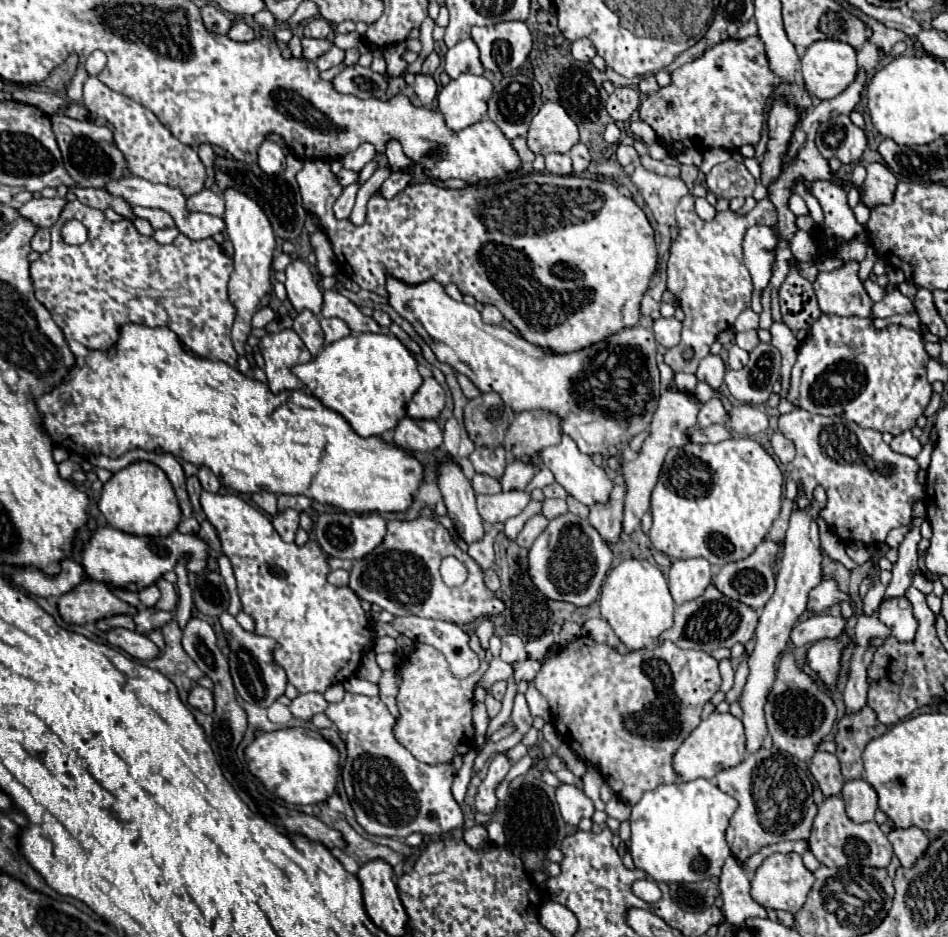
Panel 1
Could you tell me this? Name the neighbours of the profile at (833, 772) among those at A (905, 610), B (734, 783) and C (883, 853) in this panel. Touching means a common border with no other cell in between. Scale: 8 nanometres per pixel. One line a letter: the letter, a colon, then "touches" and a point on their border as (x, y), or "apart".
A: apart
B: touches (810, 777)
C: touches (832, 795)

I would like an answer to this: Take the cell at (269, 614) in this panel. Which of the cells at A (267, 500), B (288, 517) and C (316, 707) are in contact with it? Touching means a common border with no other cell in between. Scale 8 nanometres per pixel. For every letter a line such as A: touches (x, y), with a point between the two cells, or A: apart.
A: touches (260, 508)
B: touches (278, 533)
C: touches (312, 692)

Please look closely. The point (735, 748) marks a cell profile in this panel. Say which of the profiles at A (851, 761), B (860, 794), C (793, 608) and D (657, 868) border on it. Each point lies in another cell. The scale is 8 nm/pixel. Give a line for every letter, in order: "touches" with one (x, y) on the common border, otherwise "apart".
A: apart
B: apart
C: touches (744, 735)
D: touches (695, 779)

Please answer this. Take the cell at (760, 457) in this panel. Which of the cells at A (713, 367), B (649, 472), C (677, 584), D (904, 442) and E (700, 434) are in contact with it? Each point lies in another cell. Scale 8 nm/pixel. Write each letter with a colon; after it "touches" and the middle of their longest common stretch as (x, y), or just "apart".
A: apart
B: touches (660, 470)
C: touches (705, 559)
D: apart
E: touches (710, 442)

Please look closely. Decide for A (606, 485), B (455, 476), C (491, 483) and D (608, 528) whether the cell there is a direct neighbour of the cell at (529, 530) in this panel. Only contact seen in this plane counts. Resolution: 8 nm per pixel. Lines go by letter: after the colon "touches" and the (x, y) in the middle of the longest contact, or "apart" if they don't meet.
A: apart
B: apart
C: apart
D: apart

